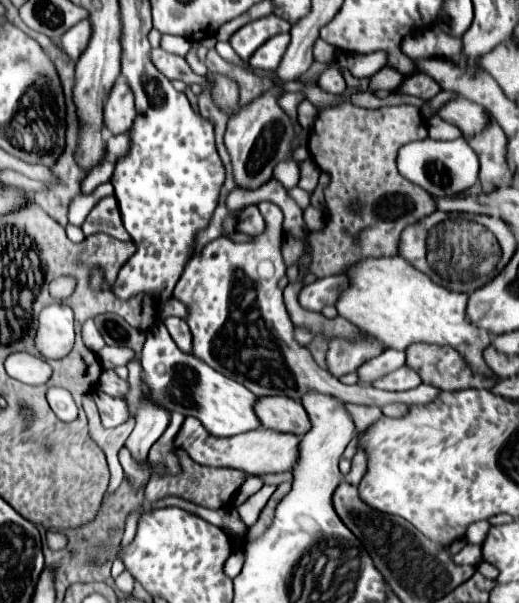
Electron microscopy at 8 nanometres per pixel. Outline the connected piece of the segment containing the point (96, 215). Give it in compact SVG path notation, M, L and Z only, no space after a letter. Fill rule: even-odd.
M103 197L93 207L93 211L89 213L89 217L83 225L85 235L107 233L117 239L119 239L119 229L123 229L123 225L121 225L121 215L119 215L119 207L117 207L115 197Z

